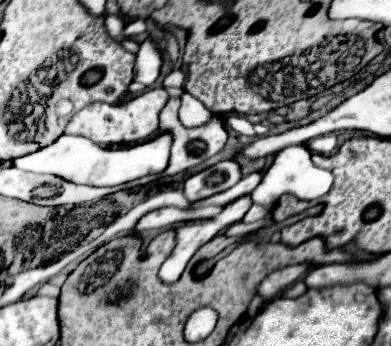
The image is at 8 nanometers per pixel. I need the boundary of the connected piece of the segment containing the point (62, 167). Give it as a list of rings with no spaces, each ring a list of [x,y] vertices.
[[[160,133],[152,137],[150,141],[136,143],[136,145],[124,145],[124,147],[100,147],[98,143],[92,143],[90,139],[84,139],[82,135],[60,135],[54,143],[48,147],[18,157],[16,167],[22,171],[34,171],[34,173],[50,173],[62,179],[68,179],[72,183],[82,185],[122,185],[152,173],[162,173],[168,167],[172,149],[172,135]]]

